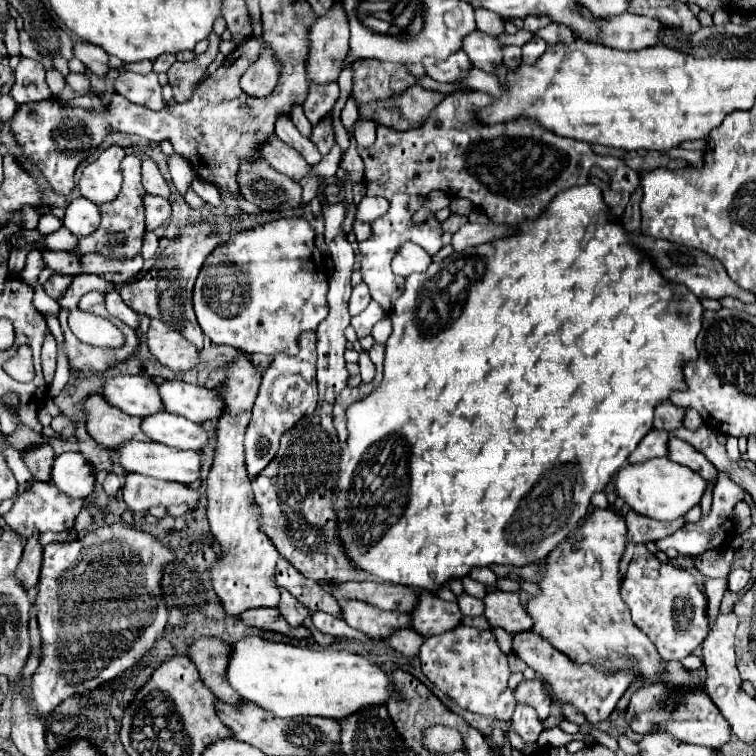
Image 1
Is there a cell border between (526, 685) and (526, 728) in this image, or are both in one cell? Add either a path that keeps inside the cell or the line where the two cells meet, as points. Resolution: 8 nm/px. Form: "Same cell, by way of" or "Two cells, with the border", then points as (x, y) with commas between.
Two cells, with the border (517, 704), (530, 706), (536, 712), (536, 715), (539, 717), (539, 720), (542, 721)

